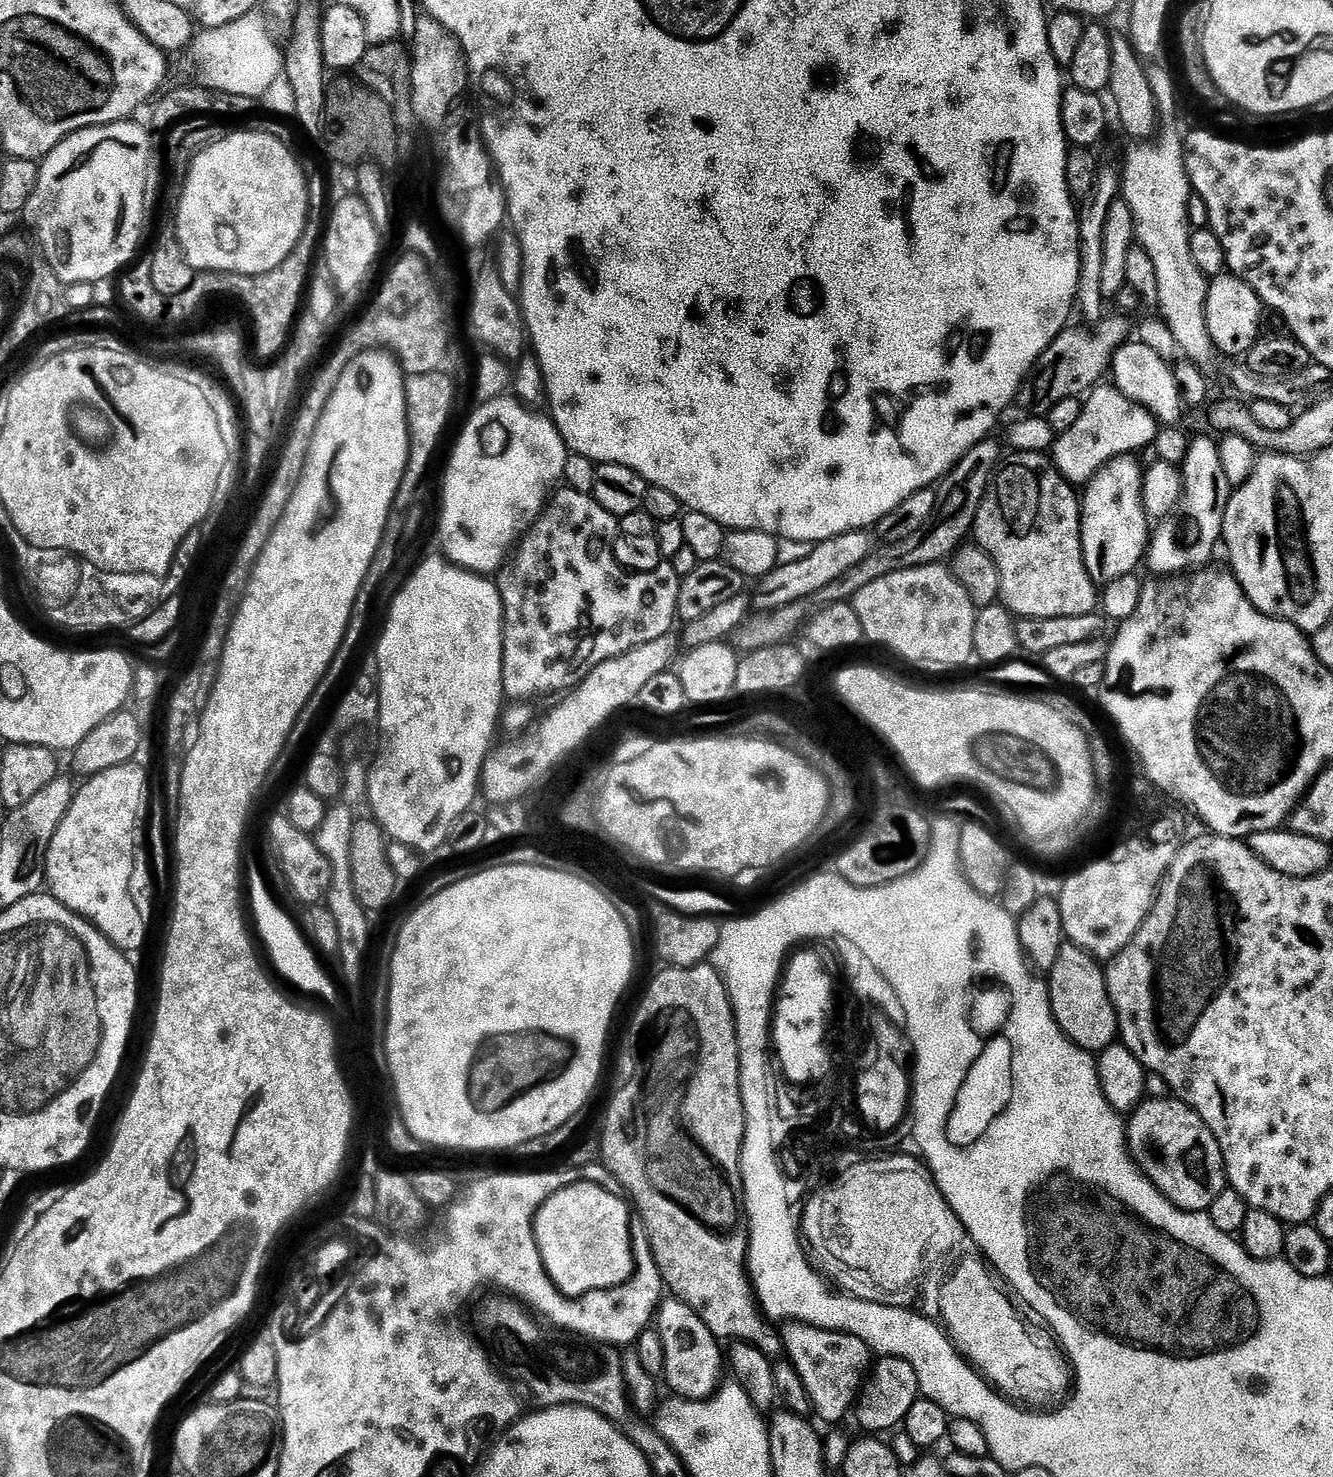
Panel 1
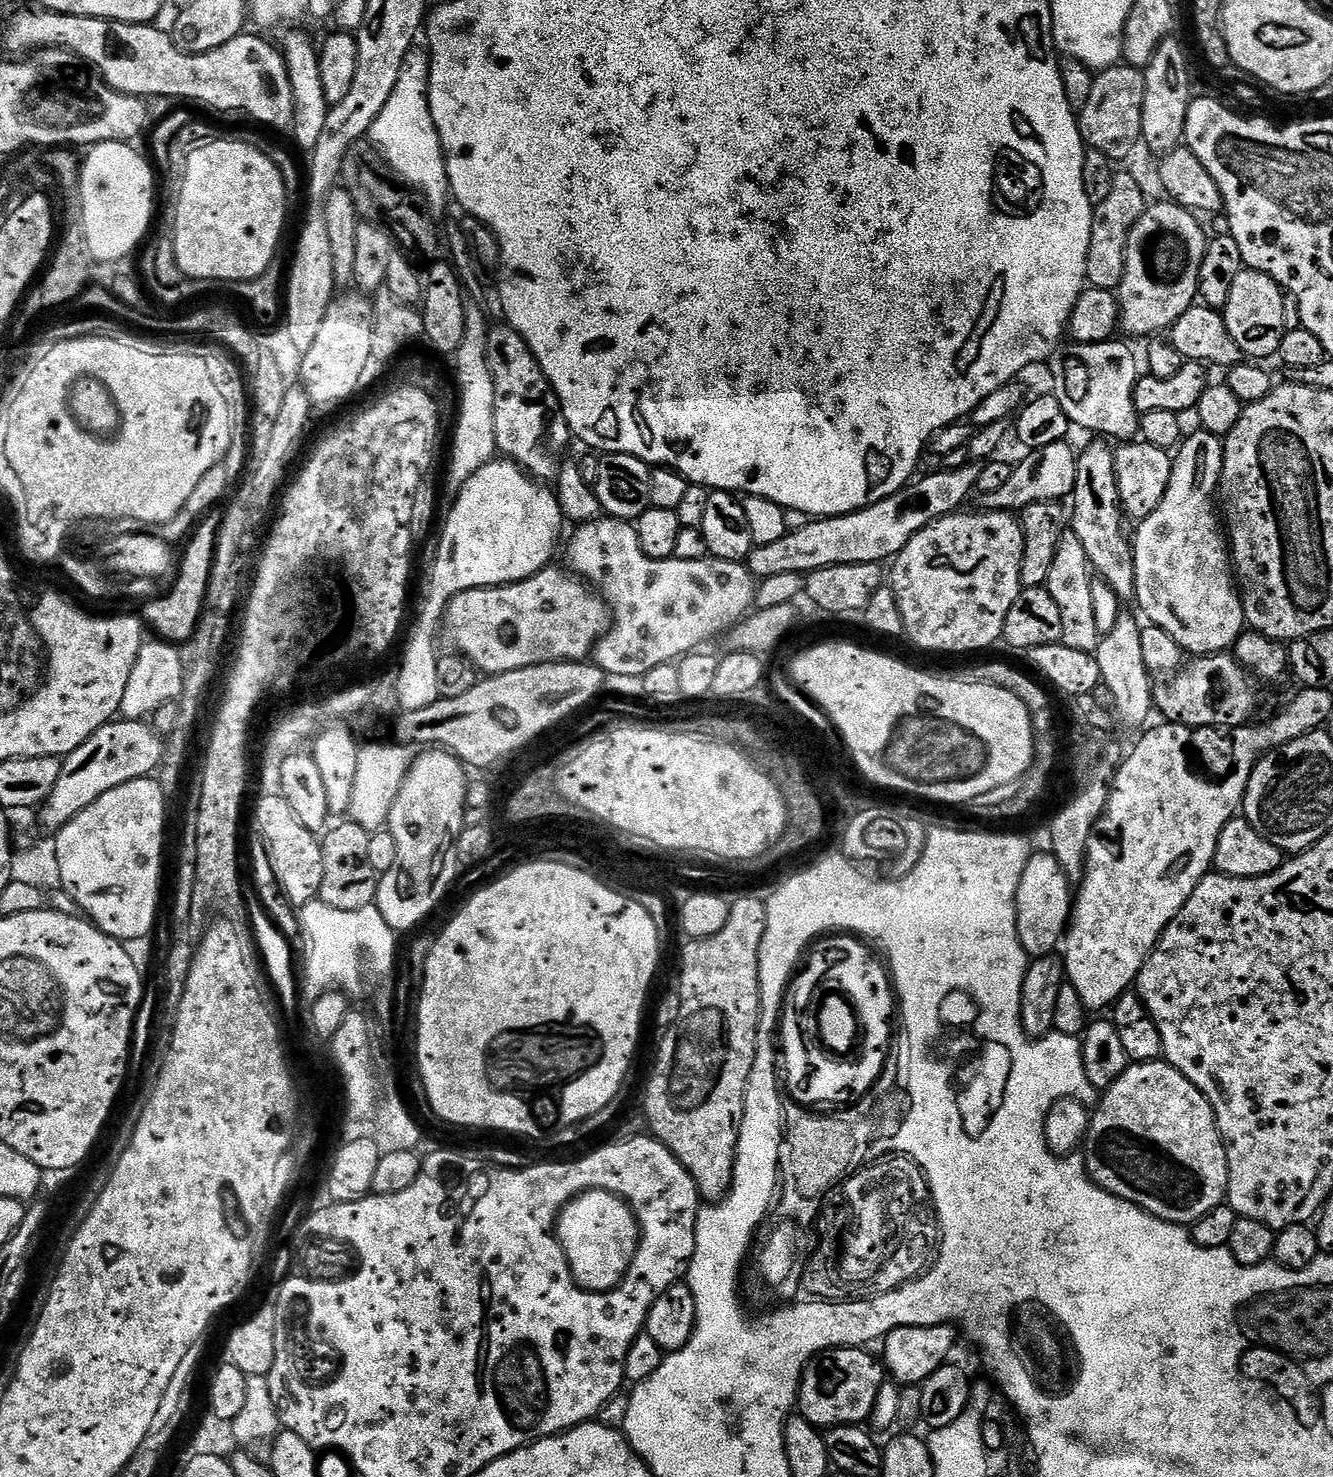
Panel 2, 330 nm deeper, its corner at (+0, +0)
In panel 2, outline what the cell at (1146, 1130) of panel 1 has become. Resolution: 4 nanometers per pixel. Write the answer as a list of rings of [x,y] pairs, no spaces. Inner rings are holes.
[[[1163,1058],[1129,1063],[1125,1072],[1110,1087],[1103,1089],[1090,1116],[1086,1148],[1087,1146],[1086,1160],[1092,1167],[1090,1178],[1093,1182],[1112,1196],[1138,1205],[1143,1212],[1149,1212],[1159,1220],[1190,1226],[1202,1218],[1202,1214],[1225,1203],[1228,1194],[1228,1159],[1214,1110],[1202,1090],[1198,1090],[1190,1078],[1183,1076]],[[1144,1140],[1161,1148],[1180,1168],[1132,1168],[1144,1152]]]

